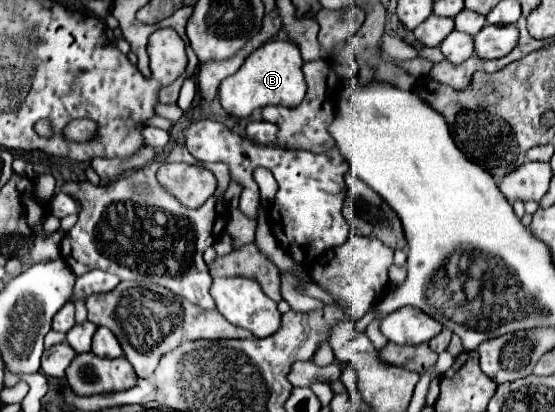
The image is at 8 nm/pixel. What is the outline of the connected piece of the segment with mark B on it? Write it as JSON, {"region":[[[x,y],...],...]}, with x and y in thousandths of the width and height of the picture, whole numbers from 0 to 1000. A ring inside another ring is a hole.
{"region":[[[486,97],[472,117],[454,126],[425,180],[400,194],[393,223],[396,252],[411,277],[429,286],[447,286],[458,267],[476,262],[483,252],[537,257],[551,233],[551,199],[541,165],[544,136],[530,102]]]}

